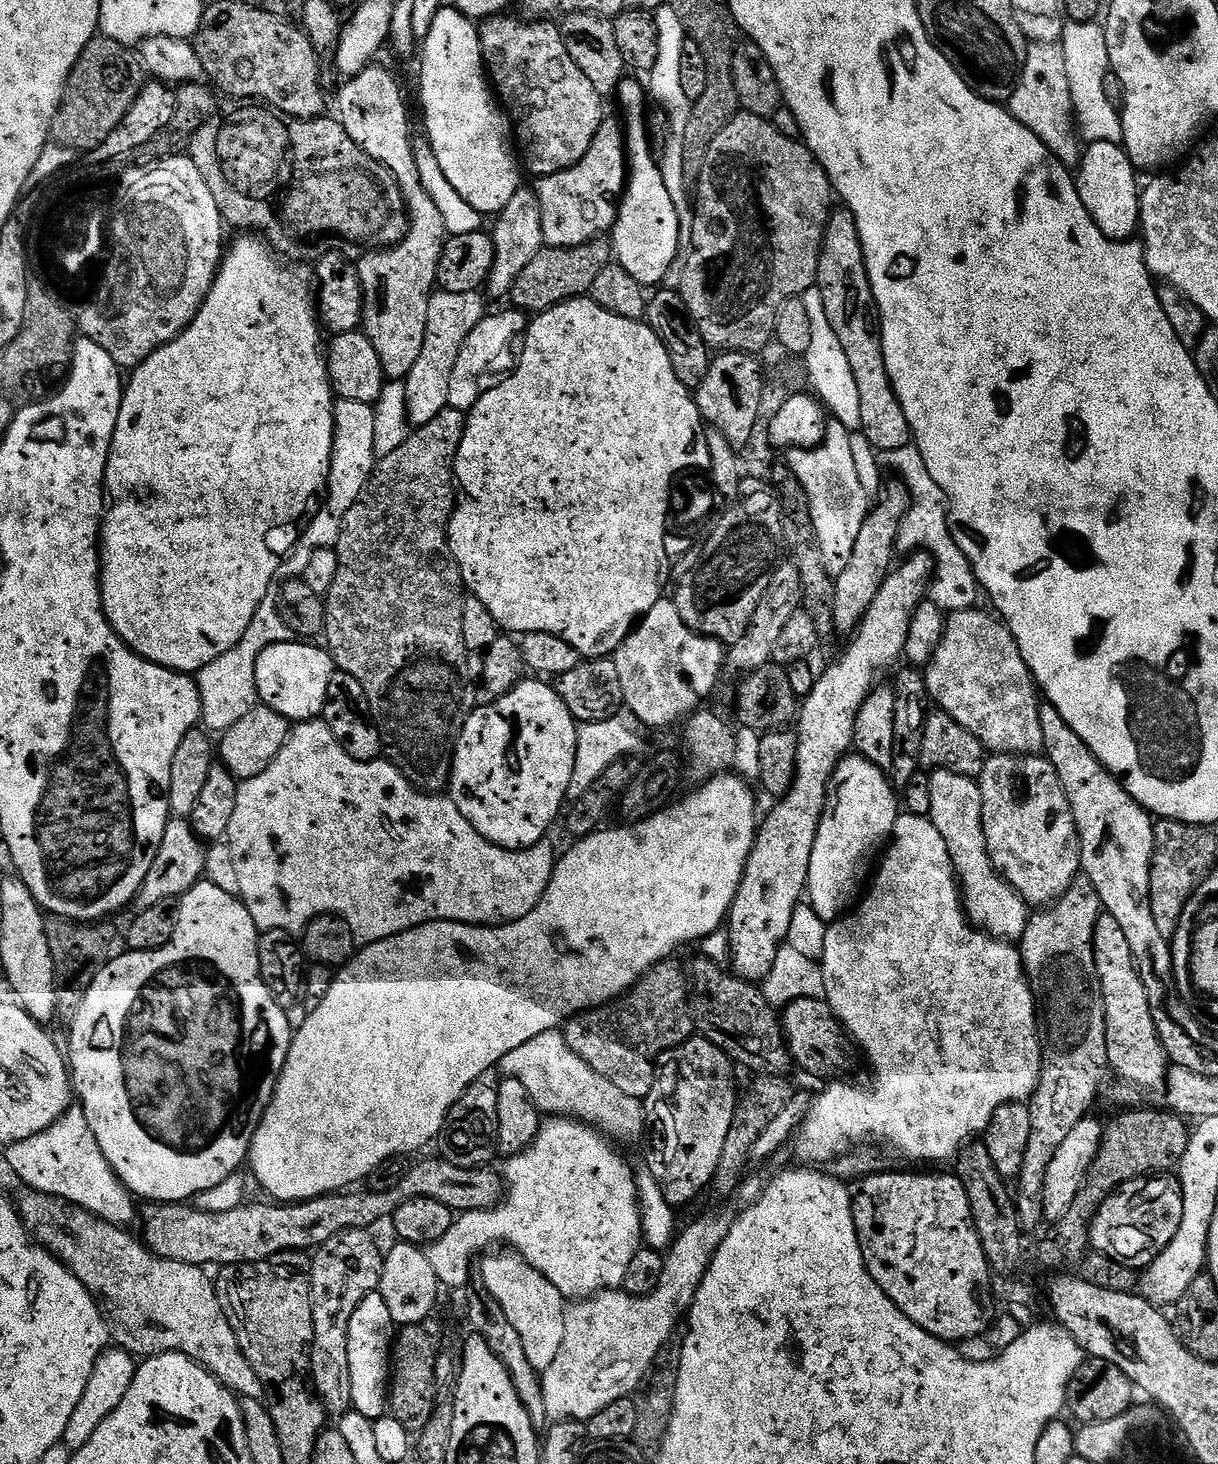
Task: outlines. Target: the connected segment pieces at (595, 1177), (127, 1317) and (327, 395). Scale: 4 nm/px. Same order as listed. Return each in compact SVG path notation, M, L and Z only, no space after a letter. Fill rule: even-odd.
M567 1116L545 1119L532 1145L517 1156L507 1157L508 1165L502 1168L506 1187L500 1203L477 1212L459 1213L450 1230L427 1245L430 1266L434 1266L434 1274L441 1285L445 1289L463 1289L477 1257L493 1246L507 1246L547 1280L554 1282L569 1301L586 1300L598 1292L619 1289L626 1278L626 1266L630 1266L634 1254L642 1247L642 1229L634 1171L611 1147L615 1148L608 1137L590 1124Z
M27 1186L19 1190L21 1192L14 1196L14 1207L20 1213L25 1230L35 1243L63 1262L68 1271L74 1274L74 1278L78 1278L78 1282L82 1282L82 1286L86 1286L88 1293L96 1299L100 1313L108 1323L108 1335L115 1347L124 1349L136 1358L181 1352L201 1364L211 1376L224 1383L237 1397L258 1400L265 1395L258 1374L254 1374L254 1366L246 1362L238 1346L236 1331L232 1329L222 1310L222 1302L216 1293L213 1277L208 1277L204 1273L207 1271L201 1265L174 1262L155 1256L121 1225L101 1220L99 1216L71 1204L60 1196L48 1196Z
M240 234L237 236L240 237L233 242L232 249L230 249L230 244L227 251L223 253L220 261L220 271L216 273L216 280L212 283L212 288L209 290L207 298L204 299L204 304L196 311L196 317L188 323L187 328L180 335L175 336L170 343L162 346L154 354L150 354L150 358L146 358L138 367L131 369L129 376L132 377L127 377L126 380L122 406L118 410L118 422L116 423L114 438L112 439L110 454L108 455L108 465L104 471L107 495L111 499L113 496L114 499L120 500L113 508L111 505L107 509L102 521L102 531L98 545L100 550L100 597L102 598L104 613L110 622L110 626L118 634L118 638L122 638L122 642L131 652L136 652L142 659L154 662L163 668L168 668L171 672L182 672L185 674L195 674L210 662L214 662L214 658L222 658L222 654L226 654L226 650L233 648L242 638L242 634L246 634L246 626L250 626L250 618L254 618L254 610L258 610L262 598L270 595L271 588L268 587L274 584L276 580L276 571L282 559L281 554L291 552L298 542L304 525L308 523L311 517L315 516L322 501L325 499L328 491L330 458L332 457L332 447L334 446L334 414L332 413L334 393L332 391L332 383L328 377L326 352L322 344L320 348L320 332L322 333L322 328L318 323L318 313L314 307L314 296L310 291L310 284L308 288L307 282L292 269L295 267L289 266L283 259L278 258L277 253L273 252L263 240L252 234Z

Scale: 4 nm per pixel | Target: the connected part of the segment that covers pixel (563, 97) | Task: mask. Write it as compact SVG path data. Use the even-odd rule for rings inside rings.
M510 15L491 16L479 25L486 76L514 125L514 140L523 167L527 171L529 168L536 178L558 174L574 166L590 150L590 142L594 142L594 134L598 134L598 126L606 118L606 100L594 90L590 78L578 70L574 58L570 58L570 50L566 50L566 42L555 23L528 18L515 20Z

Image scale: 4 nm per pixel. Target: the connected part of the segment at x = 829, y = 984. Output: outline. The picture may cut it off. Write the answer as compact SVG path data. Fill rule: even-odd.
M897 815L891 839L862 899L847 914L828 924L826 946L820 964L821 972L825 976L823 999L827 1000L832 1008L832 1015L839 1020L845 1033L851 1039L853 1036L864 1047L864 1056L872 1063L872 1072L876 1075L876 1085L864 1089L856 1084L832 1084L817 1100L813 1099L809 1103L804 1123L798 1129L800 1154L806 1160L832 1162L853 1146L885 1144L886 1147L901 1152L908 1160L951 1161L965 1144L983 1137L984 1131L990 1126L990 1118L994 1118L994 1114L1003 1104L1031 1101L1040 1081L1040 1069L1044 1067L1036 996L1028 985L1028 975L1024 972L1019 947L1006 940L996 940L979 928L973 928L972 923L965 917L960 886L952 871L946 842L942 842L942 834L938 834L929 817Z

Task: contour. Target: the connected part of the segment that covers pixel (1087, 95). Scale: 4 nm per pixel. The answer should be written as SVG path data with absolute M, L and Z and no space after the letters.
M1067 21L1060 45L1066 58L1066 76L1070 80L1072 111L1076 116L1077 131L1081 139L1088 144L1094 141L1121 143L1124 138L1123 117L1105 92L1105 78L1111 64L1103 25L1095 21L1090 23Z

